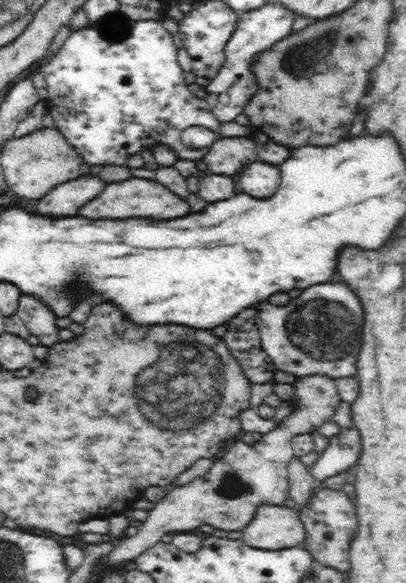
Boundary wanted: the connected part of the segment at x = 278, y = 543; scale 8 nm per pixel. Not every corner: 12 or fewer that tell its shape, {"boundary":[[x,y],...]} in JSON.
{"boundary":[[262,505],[241,529],[246,545],[279,550],[302,546],[298,509]]}

